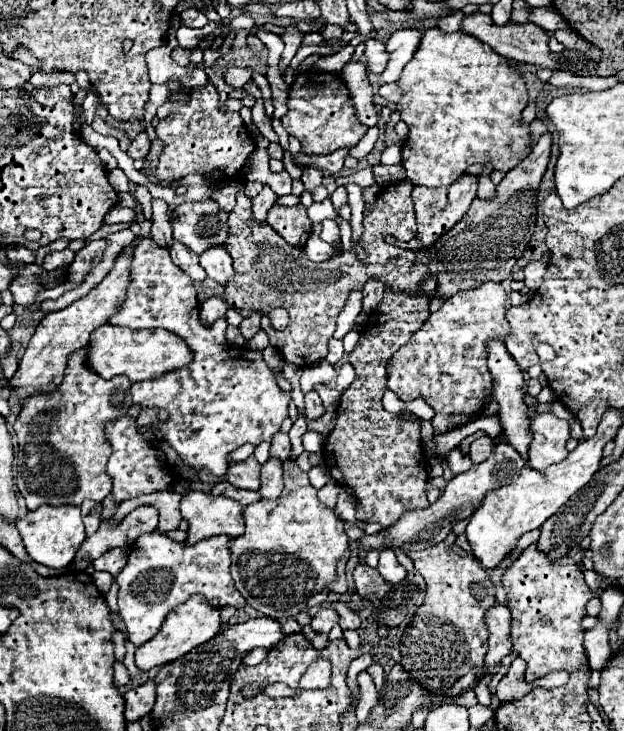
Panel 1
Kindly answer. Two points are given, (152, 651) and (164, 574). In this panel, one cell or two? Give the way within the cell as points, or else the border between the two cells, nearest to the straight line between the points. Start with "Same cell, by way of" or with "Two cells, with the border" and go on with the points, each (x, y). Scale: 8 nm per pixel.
Two cells, with the border (137, 648), (156, 636), (160, 627), (164, 624), (164, 619), (166, 619), (168, 613), (171, 613), (179, 605)

